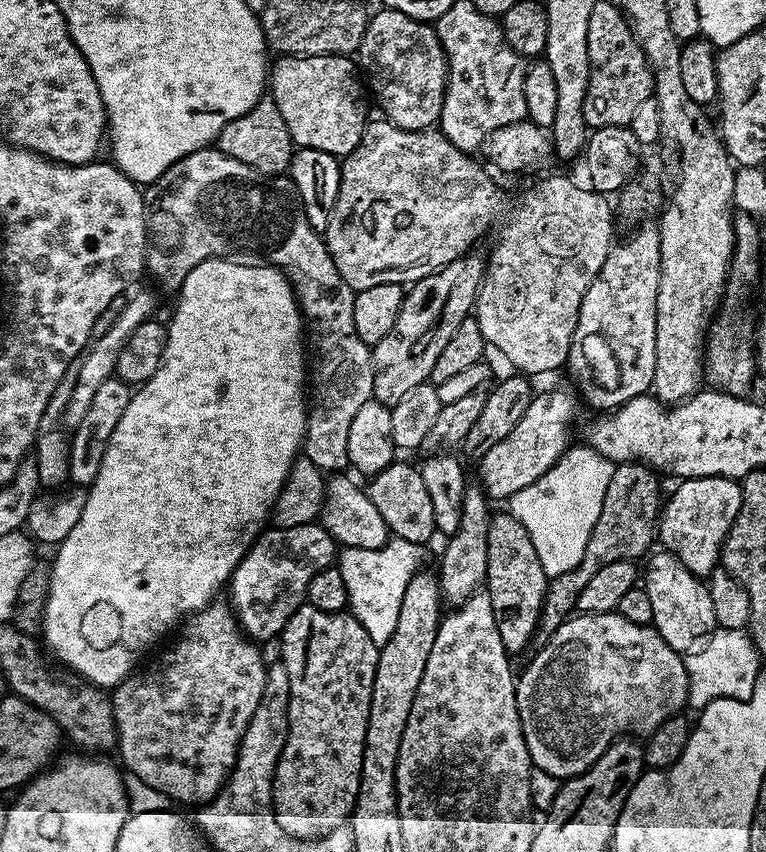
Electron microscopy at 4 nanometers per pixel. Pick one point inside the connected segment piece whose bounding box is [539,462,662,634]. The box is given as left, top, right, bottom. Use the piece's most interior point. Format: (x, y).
(629, 523)

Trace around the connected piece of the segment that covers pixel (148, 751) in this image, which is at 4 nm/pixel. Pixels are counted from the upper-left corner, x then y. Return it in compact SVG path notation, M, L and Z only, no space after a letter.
M213 602L202 611L187 617L179 629L179 632L181 631L180 637L157 660L150 661L144 669L141 667L139 670L133 671L132 675L127 676L121 684L116 685L110 696L113 708L113 722L116 728L115 747L118 750L120 748L120 756L124 759L125 764L123 764L123 767L125 769L128 767L127 771L131 775L141 779L146 786L153 787L154 790L158 790L168 796L169 801L172 802L181 800L184 804L200 806L205 802L211 802L215 798L221 788L228 783L228 778L236 767L240 743L246 734L246 726L250 726L250 718L254 718L254 714L264 697L269 665L267 663L264 664L263 654L255 648L257 645L251 639L246 638L237 617L234 615L233 609L229 605L228 608L224 604Z

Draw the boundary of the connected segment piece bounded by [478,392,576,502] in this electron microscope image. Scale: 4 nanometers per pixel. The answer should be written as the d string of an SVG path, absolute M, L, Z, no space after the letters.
M564 392L533 395L522 422L518 422L518 426L514 426L510 434L506 434L501 440L484 449L479 457L481 460L478 484L489 501L511 501L512 496L518 494L518 490L526 490L530 482L538 482L538 478L542 478L546 470L556 465L556 459L563 454L569 443L568 419L575 412L575 402Z

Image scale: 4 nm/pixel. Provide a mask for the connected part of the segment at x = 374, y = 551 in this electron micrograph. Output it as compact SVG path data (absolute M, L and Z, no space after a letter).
M392 538L380 548L344 548L339 553L338 567L342 582L346 582L348 608L377 646L383 646L398 626L402 600L419 573L420 552L421 545Z

